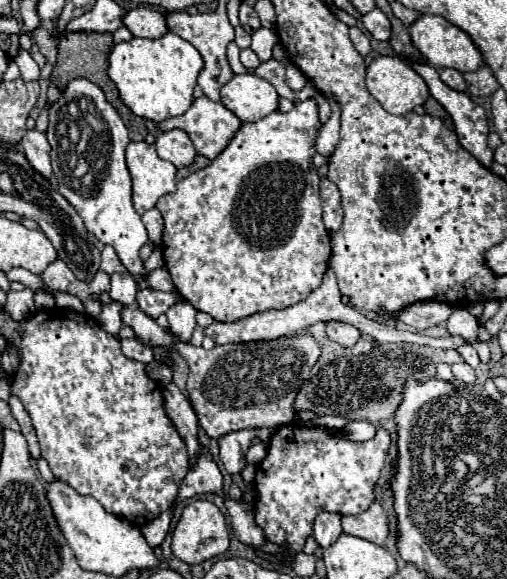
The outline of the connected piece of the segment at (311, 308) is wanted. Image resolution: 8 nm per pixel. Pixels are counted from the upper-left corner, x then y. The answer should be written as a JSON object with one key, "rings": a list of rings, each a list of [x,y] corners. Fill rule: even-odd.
{"rings":[[[328,269],[324,273],[324,281],[318,289],[314,289],[308,299],[292,305],[292,307],[286,307],[286,309],[270,309],[270,311],[264,311],[264,313],[254,313],[250,317],[244,317],[240,321],[232,321],[232,323],[220,323],[220,321],[214,321],[212,325],[208,325],[204,329],[204,335],[206,337],[212,337],[218,345],[224,345],[224,343],[248,343],[248,341],[270,341],[270,339],[278,339],[278,337],[286,337],[286,335],[296,335],[296,333],[302,333],[308,325],[316,323],[316,321],[346,321],[350,325],[354,325],[356,329],[360,329],[360,333],[364,335],[370,335],[372,339],[380,341],[380,343],[418,343],[418,345],[428,345],[428,347],[442,347],[442,349],[456,349],[456,345],[466,345],[468,341],[458,337],[458,335],[450,335],[450,337],[440,337],[440,339],[434,339],[434,337],[426,337],[422,333],[412,333],[412,331],[400,331],[396,327],[390,327],[382,321],[376,321],[376,319],[368,319],[366,315],[362,315],[358,309],[350,307],[350,305],[344,305],[342,303],[342,297],[340,297],[340,291],[338,291],[338,285],[336,285],[336,275],[332,273],[332,269]]]}

